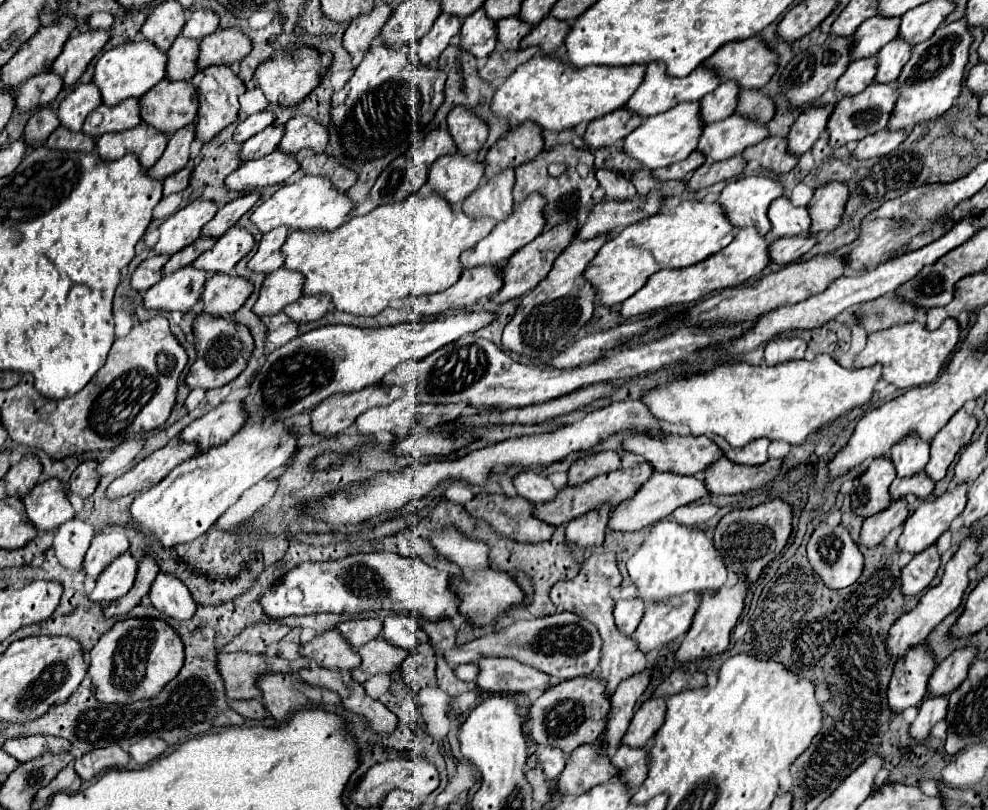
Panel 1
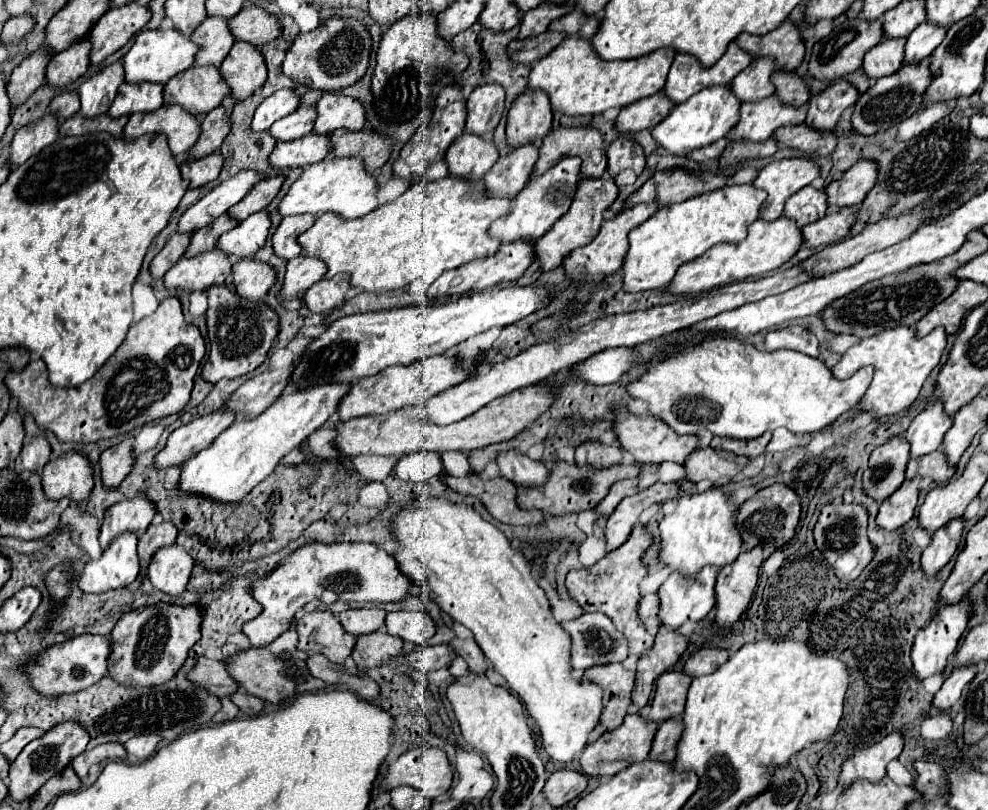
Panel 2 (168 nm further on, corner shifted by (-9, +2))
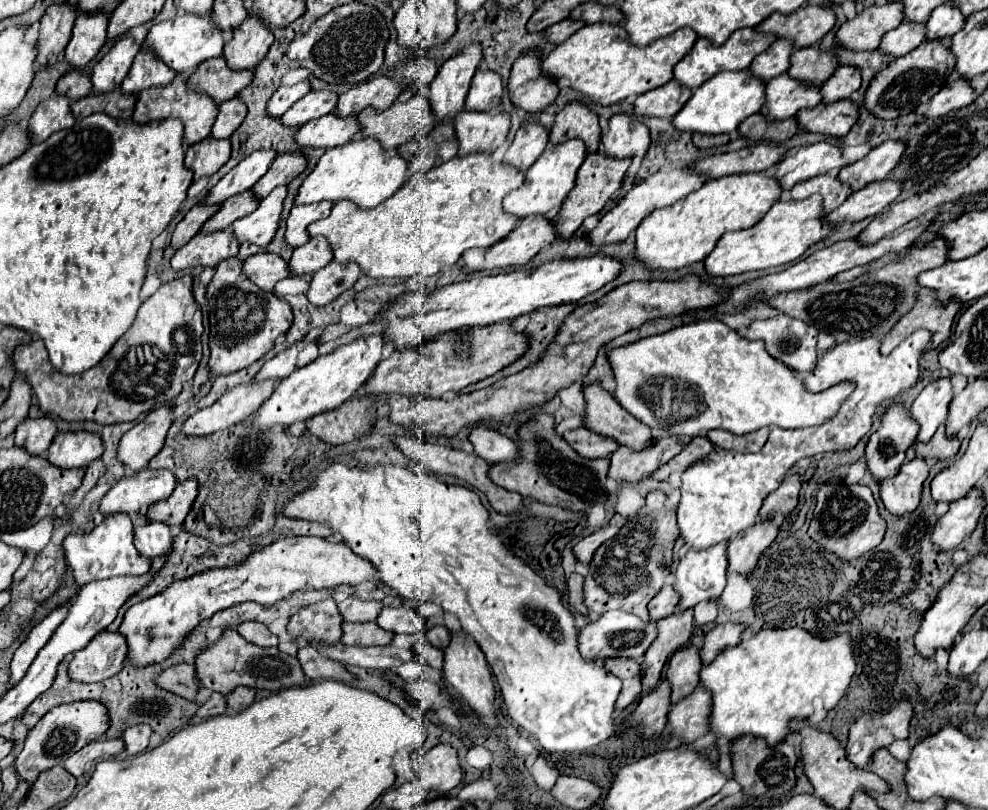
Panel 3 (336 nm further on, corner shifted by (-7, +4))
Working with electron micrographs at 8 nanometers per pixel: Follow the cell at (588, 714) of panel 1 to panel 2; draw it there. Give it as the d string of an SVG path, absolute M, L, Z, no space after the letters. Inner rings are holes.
M613 662L585 670L585 678L599 684L605 690L603 698L605 708L599 722L605 724L609 730L617 728L627 714L627 706L631 704L635 672L627 670L623 662Z

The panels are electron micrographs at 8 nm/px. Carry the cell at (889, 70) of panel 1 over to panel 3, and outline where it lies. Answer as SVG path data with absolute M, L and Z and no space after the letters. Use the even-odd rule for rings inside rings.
M949 4L937 6L925 24L927 26L925 38L927 40L951 38L955 32L959 32L959 28L963 28L963 20L965 16L959 12L959 8L951 8Z

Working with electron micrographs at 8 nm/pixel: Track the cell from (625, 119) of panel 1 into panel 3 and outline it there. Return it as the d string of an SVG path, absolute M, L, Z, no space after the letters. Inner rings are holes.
M671 80L665 86L641 94L633 104L633 112L635 116L671 118L683 108L683 104L691 98L691 94L693 92L689 88L683 88L675 80Z

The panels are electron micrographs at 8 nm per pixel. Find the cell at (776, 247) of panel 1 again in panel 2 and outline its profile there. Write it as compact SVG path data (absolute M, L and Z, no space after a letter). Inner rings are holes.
M843 206L837 212L829 212L825 218L807 224L801 228L803 232L803 246L805 248L817 248L817 246L829 246L839 240L843 240L849 230L855 226L859 216L859 206Z

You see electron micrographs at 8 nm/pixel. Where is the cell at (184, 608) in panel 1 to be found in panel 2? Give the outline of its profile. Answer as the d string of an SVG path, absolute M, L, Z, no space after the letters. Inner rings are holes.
M173 544L163 546L161 550L157 550L157 554L153 554L153 562L149 564L147 576L155 588L175 598L185 590L191 576L191 568L193 558L185 550L181 550L181 546Z

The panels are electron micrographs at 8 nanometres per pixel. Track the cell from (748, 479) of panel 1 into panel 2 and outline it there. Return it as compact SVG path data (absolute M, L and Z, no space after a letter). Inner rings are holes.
M711 446L697 448L683 464L687 470L685 480L691 482L701 482L701 480L721 482L725 478L731 480L745 468L747 462L749 462L747 458L733 456L727 450L713 450Z

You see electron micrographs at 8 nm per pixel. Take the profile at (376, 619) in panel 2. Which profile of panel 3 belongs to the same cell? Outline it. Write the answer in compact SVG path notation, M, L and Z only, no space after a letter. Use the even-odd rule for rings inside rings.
M345 598L337 604L343 620L347 622L375 622L383 604L381 602L363 602L357 598Z

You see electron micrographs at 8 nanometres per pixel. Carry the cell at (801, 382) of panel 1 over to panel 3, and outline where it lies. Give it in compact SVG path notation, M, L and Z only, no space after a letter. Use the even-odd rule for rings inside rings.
M697 320L683 324L665 334L643 338L639 342L615 348L609 352L609 362L613 366L617 390L617 402L633 414L643 424L655 430L667 430L673 434L689 434L721 428L733 434L749 434L763 426L779 428L807 428L819 426L833 418L841 404L849 398L855 384L845 380L827 388L823 392L809 392L803 386L803 378L797 372L791 372L789 366L773 358L761 340L741 338L735 330L725 326L719 320Z

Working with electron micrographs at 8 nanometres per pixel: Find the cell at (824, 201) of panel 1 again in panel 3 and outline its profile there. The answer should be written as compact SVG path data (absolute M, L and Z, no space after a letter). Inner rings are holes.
M883 142L881 146L873 148L865 158L857 160L851 166L841 168L839 180L843 184L849 184L849 188L857 192L875 180L885 180L899 162L901 154L903 154L903 144Z

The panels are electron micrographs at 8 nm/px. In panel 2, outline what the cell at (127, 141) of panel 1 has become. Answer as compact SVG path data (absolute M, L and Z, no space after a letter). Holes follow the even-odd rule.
M161 106L149 114L133 114L125 126L127 140L149 132L165 132L169 148L175 156L187 154L201 134L201 118L185 112L181 106Z

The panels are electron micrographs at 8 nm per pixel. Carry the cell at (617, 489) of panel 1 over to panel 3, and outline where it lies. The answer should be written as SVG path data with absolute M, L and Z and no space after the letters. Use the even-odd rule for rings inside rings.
M537 412L533 418L523 422L519 434L523 442L523 460L519 460L519 464L493 464L489 478L495 484L509 492L519 492L527 500L577 512L605 502L605 476L609 470L609 458L581 458L561 436L557 436L553 418L545 412Z

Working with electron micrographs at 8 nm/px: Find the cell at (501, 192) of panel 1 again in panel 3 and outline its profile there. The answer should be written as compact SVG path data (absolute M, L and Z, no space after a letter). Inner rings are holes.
M525 122L517 130L513 144L505 152L503 164L513 166L521 172L527 172L531 168L531 164L535 164L537 158L547 148L547 140L549 140L549 130L547 128L543 128L539 124Z

